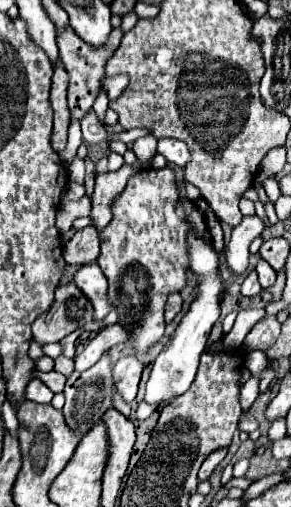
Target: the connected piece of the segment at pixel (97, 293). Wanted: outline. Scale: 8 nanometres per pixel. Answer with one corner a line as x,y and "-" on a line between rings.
96,262
82,266
74,274
74,282
82,290
82,294
90,300
90,304
94,306
94,322
102,322
108,316
108,312
112,310
112,304
108,302
108,296
106,296
108,280
102,274
100,266

